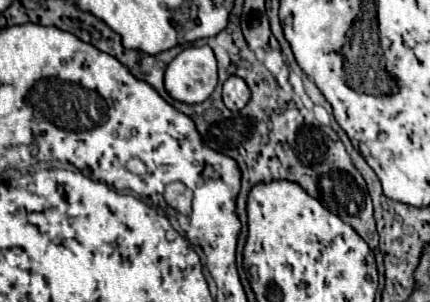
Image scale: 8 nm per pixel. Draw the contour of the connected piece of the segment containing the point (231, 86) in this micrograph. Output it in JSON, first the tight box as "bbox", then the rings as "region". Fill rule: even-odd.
{"bbox":[222,75,250,111],"region":[[[232,75],[222,85],[222,99],[230,111],[240,111],[250,99],[250,89],[240,77]]]}

